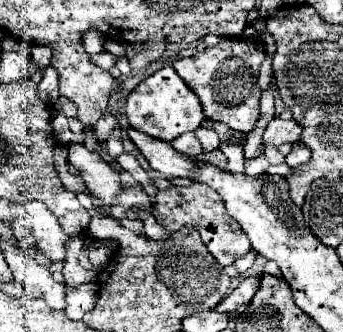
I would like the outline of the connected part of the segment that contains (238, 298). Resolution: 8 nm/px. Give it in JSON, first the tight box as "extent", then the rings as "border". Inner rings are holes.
{"extent":[215,278,259,314],"border":[[[245,278],[239,288],[235,288],[233,292],[229,292],[229,294],[215,306],[215,310],[217,310],[217,312],[225,312],[225,314],[235,312],[237,308],[241,308],[241,306],[245,306],[245,304],[251,302],[251,298],[255,296],[257,288],[259,288],[259,278]]]}

